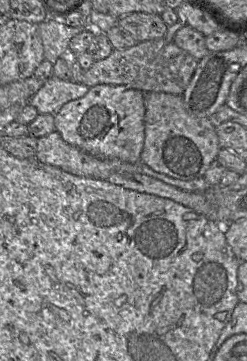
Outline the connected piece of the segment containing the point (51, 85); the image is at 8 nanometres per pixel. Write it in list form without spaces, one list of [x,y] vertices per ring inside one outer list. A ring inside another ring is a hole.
[[[53,75],[28,100],[28,105],[35,107],[39,114],[55,116],[65,104],[84,97],[89,90],[83,83],[64,81]]]

